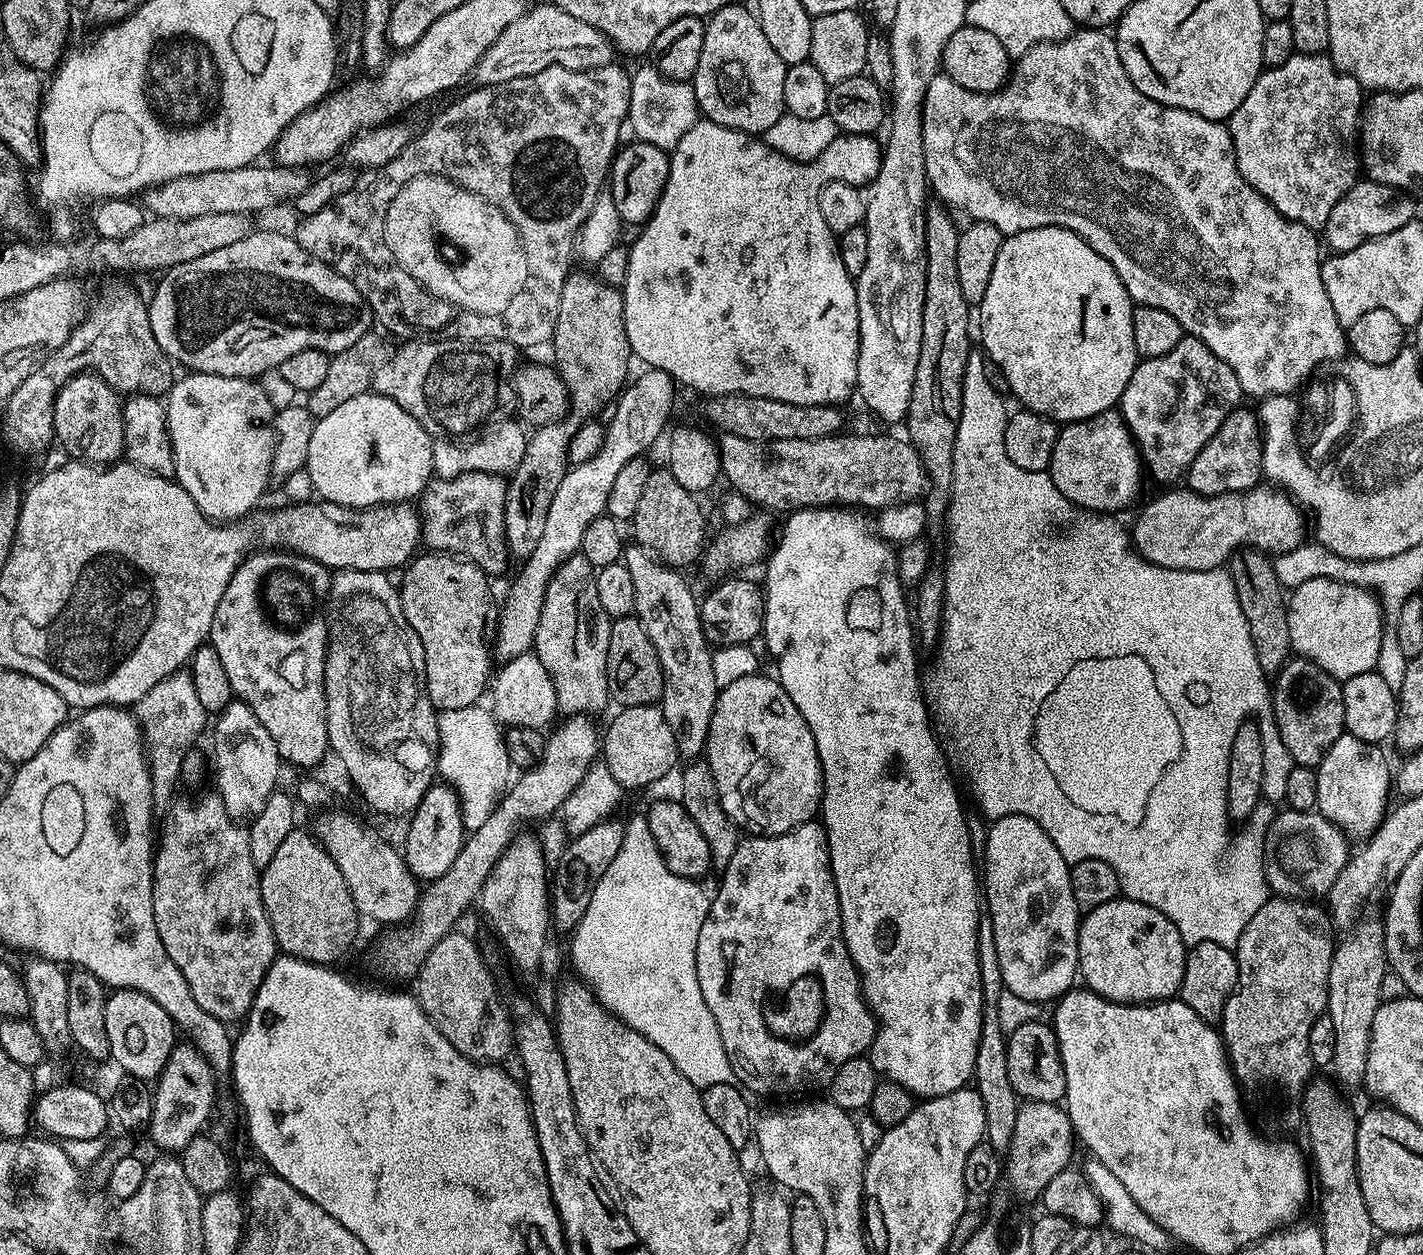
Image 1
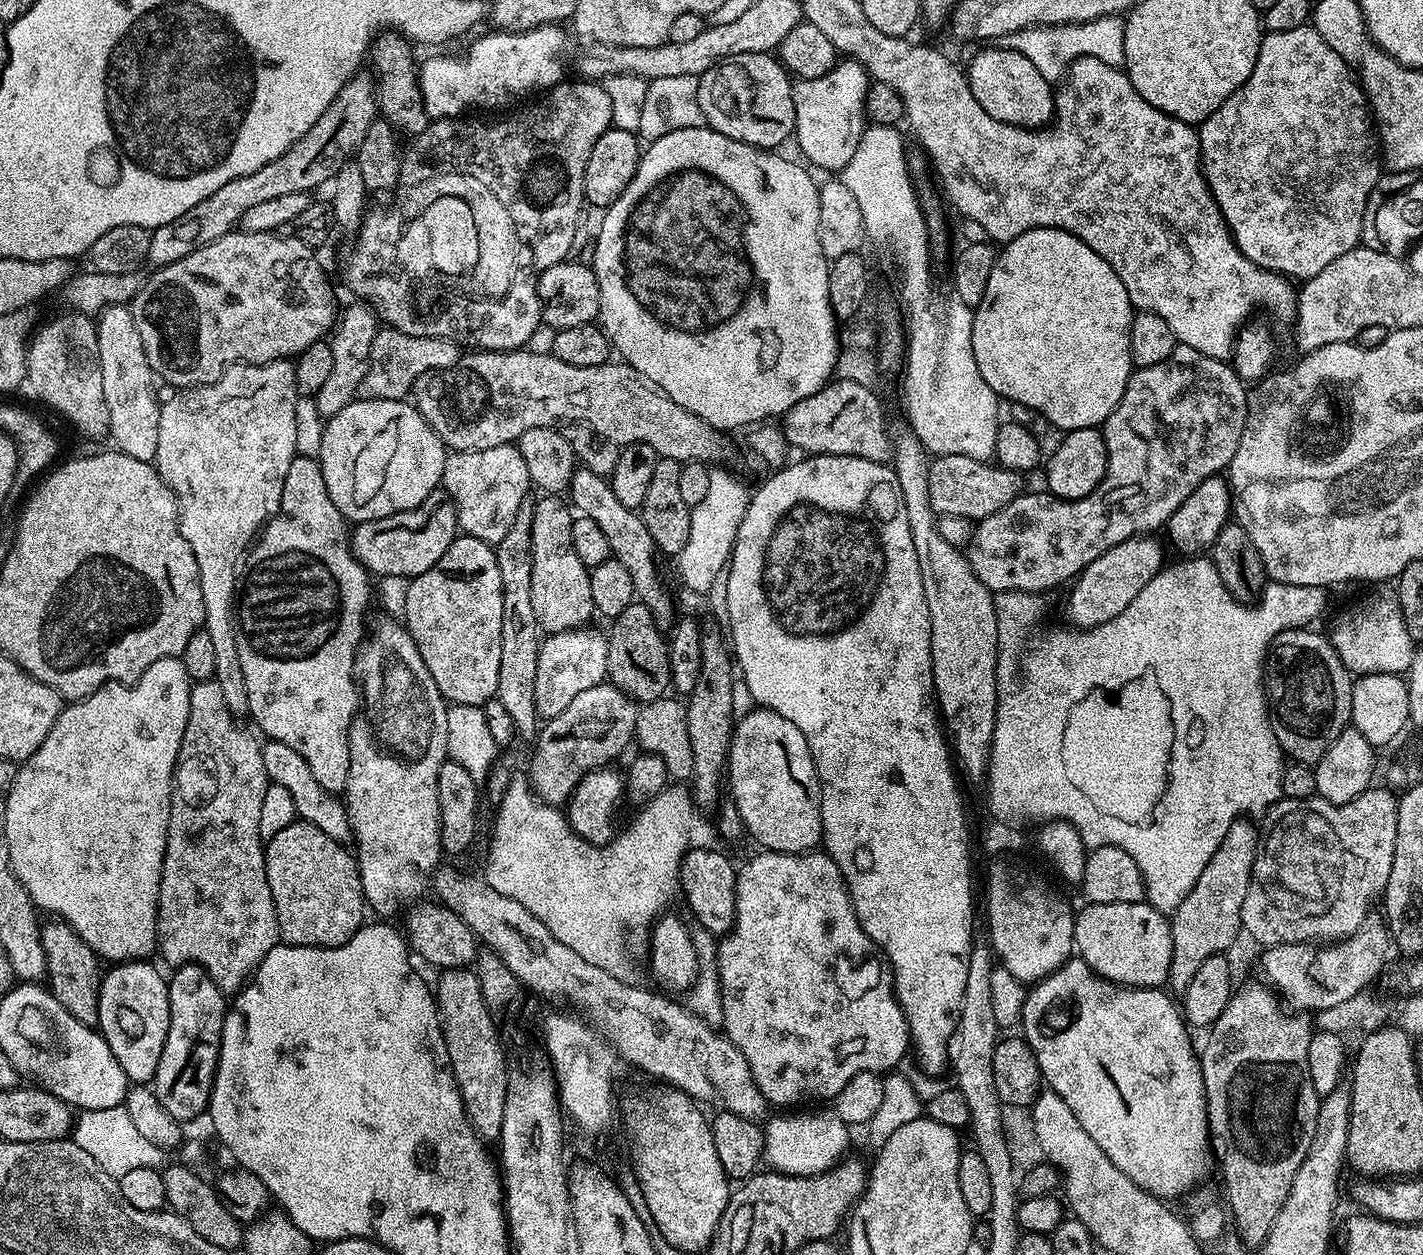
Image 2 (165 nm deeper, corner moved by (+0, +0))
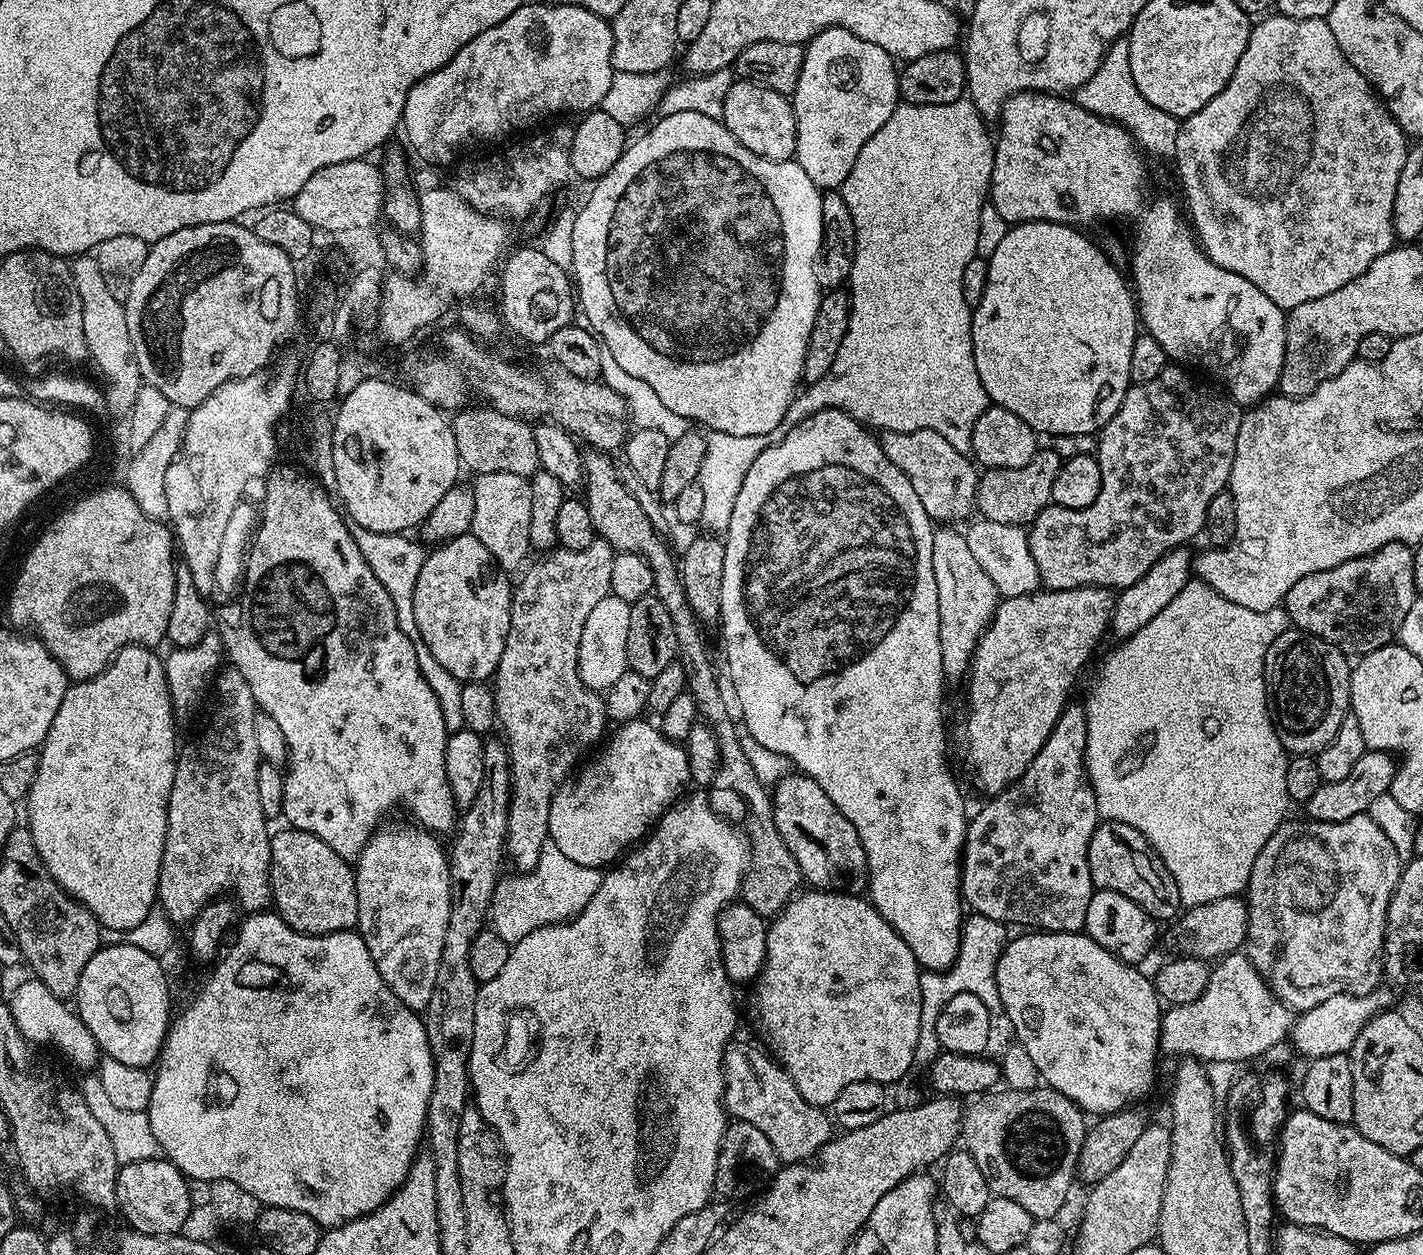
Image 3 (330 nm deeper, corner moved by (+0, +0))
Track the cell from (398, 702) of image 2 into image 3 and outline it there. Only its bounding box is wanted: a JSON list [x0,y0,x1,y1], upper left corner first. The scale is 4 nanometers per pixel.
[354,827,452,1010]

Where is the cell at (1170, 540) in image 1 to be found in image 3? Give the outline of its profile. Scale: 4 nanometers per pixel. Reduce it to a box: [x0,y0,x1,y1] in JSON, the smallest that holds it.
[964,588,1114,794]

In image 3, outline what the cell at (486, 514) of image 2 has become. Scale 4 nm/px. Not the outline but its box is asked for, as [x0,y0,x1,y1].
[471,474,532,570]

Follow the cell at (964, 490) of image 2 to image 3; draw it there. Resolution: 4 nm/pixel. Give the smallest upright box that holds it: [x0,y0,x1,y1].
[975,447,1062,525]

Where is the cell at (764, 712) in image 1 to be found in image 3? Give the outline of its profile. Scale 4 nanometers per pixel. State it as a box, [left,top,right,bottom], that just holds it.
[771,775,868,893]

